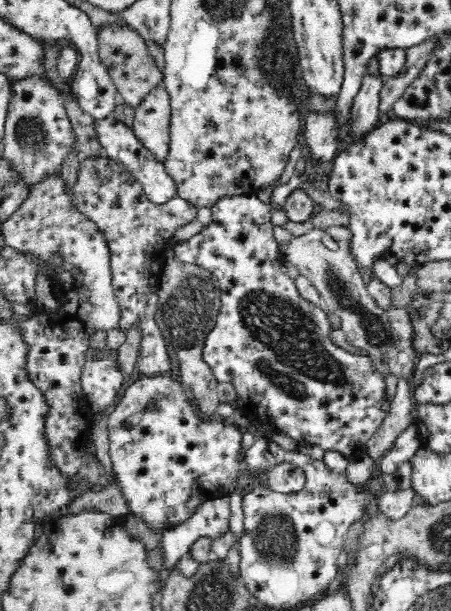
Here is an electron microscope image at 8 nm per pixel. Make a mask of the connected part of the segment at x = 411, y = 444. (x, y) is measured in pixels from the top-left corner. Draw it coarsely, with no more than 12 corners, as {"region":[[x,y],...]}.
{"region":[[417,425],[404,428],[379,458],[384,478],[420,448]]}

